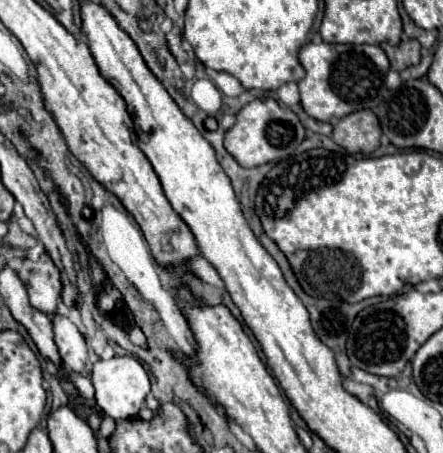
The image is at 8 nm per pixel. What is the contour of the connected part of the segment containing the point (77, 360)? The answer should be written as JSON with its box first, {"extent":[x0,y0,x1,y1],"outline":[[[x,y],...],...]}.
{"extent":[50,313,88,375],"outline":[[[54,313],[54,315],[50,315],[50,319],[52,319],[52,325],[54,325],[54,343],[58,347],[58,353],[64,361],[66,369],[72,369],[72,371],[86,375],[84,361],[88,357],[88,347],[86,347],[82,333],[64,315]]]}

